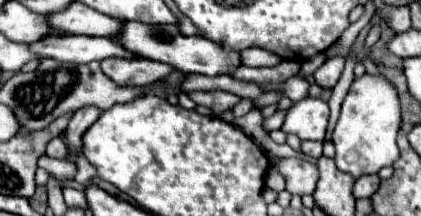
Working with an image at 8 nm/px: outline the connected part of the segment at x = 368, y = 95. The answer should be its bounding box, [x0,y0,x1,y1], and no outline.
[333,74,401,178]

